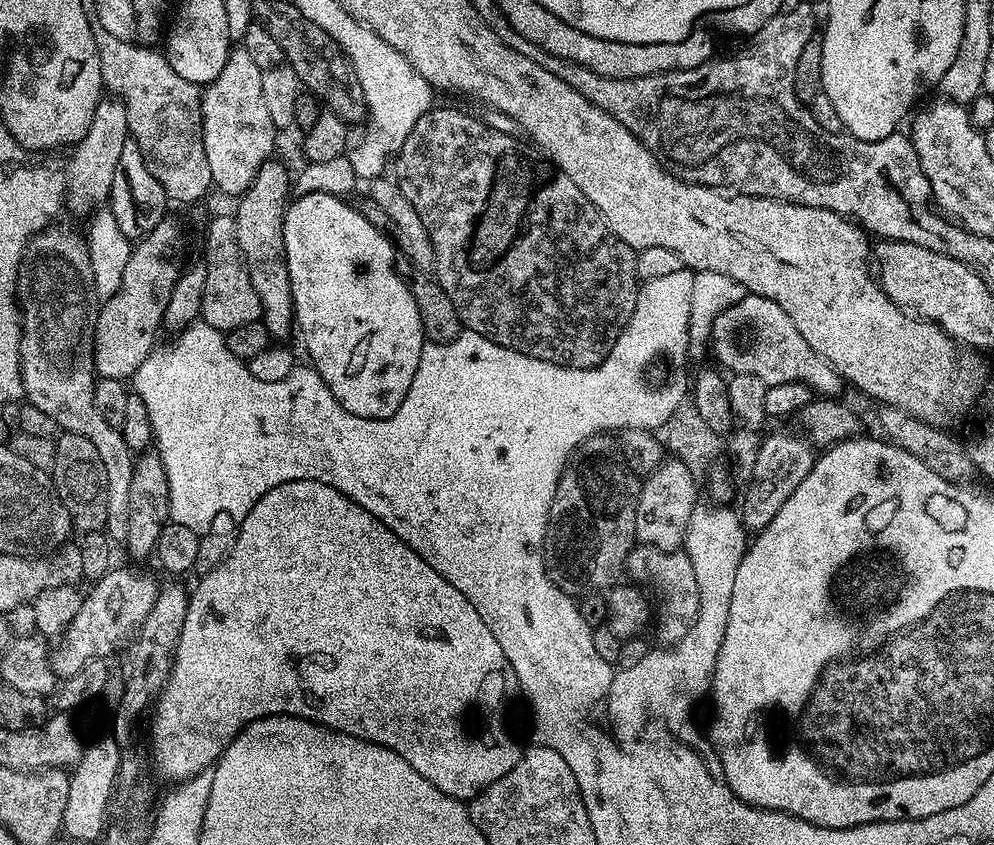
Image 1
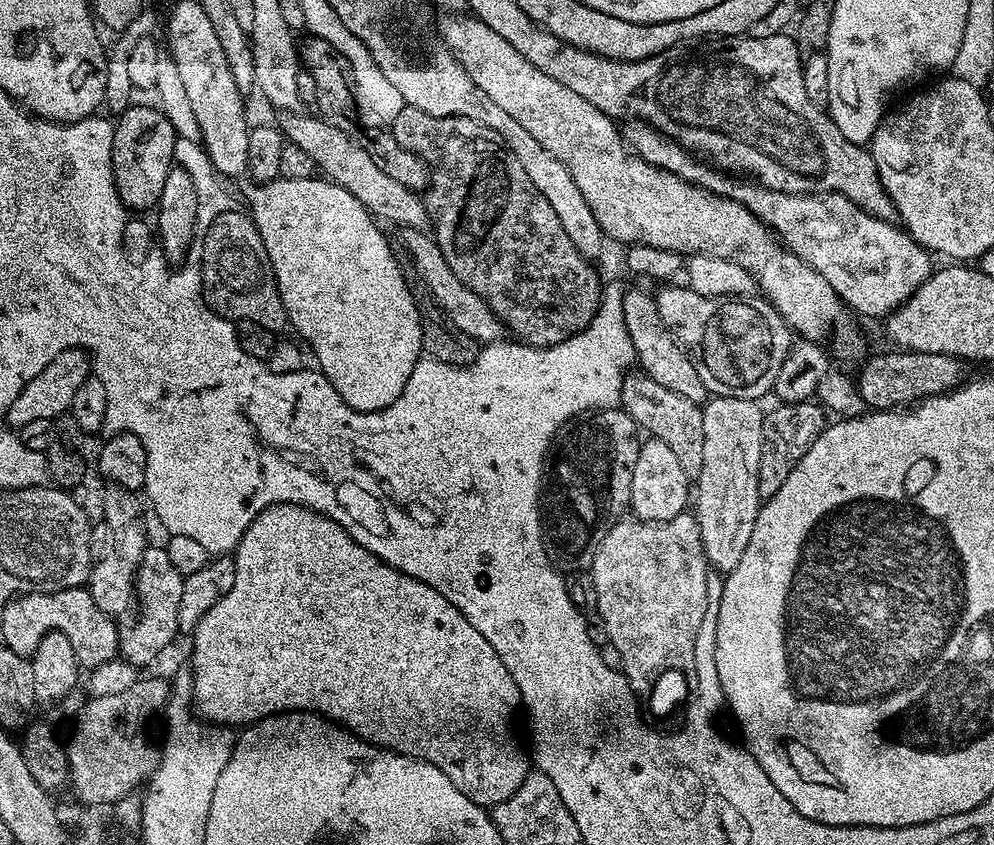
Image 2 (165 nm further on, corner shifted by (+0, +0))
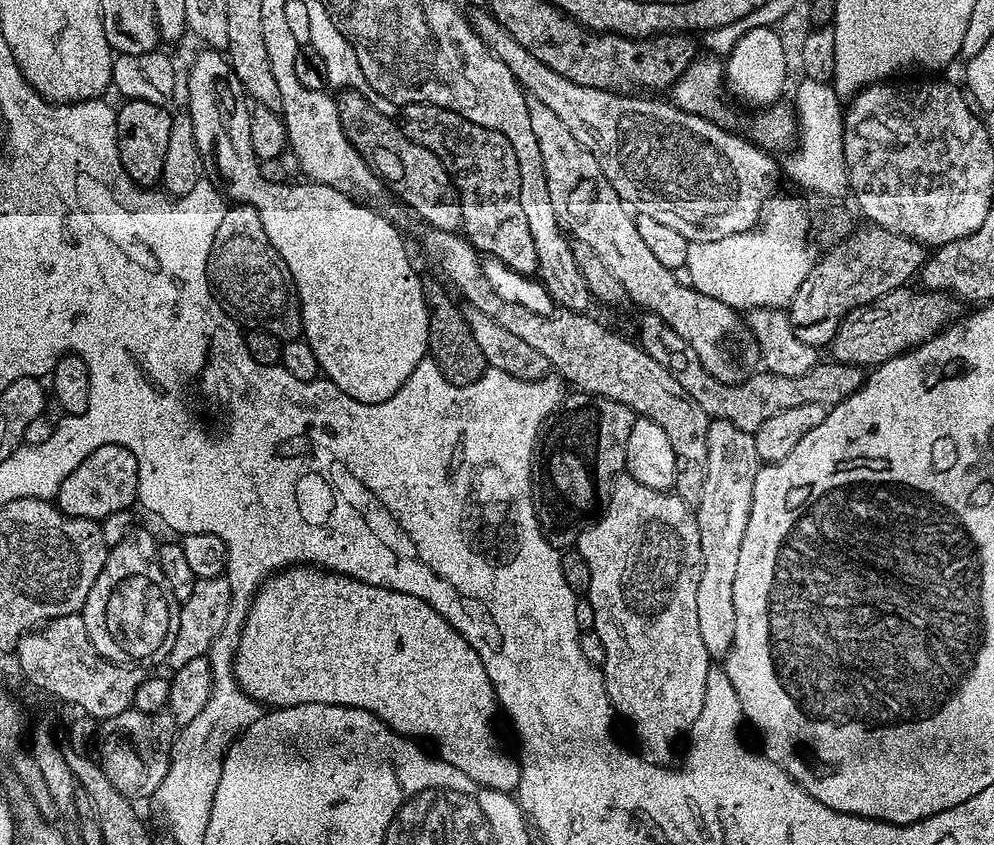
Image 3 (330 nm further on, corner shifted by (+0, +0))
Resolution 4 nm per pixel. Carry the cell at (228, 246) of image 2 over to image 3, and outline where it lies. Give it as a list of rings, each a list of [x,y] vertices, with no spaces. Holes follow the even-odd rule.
[[[233,203],[228,207],[223,209],[218,230],[212,233],[212,249],[208,255],[208,279],[213,292],[241,325],[249,329],[261,328],[285,342],[297,339],[302,332],[300,299],[286,262],[282,262],[270,238],[266,238],[266,230],[262,230],[262,218],[258,218],[258,210],[254,210],[254,206]]]

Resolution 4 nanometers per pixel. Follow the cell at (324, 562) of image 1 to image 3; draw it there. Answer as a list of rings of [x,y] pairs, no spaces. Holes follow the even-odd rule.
[[[288,566],[278,572],[273,572],[271,576],[265,579],[264,583],[256,590],[256,596],[252,599],[252,605],[248,611],[246,622],[242,626],[240,641],[236,647],[236,656],[232,659],[232,669],[236,675],[238,686],[252,700],[257,700],[261,706],[273,708],[289,708],[299,704],[337,704],[347,708],[361,708],[370,714],[377,716],[383,724],[388,725],[392,731],[399,736],[415,738],[417,741],[425,742],[429,740],[436,749],[435,755],[441,760],[445,760],[450,766],[462,770],[466,778],[472,778],[482,786],[490,790],[499,792],[515,793],[520,787],[520,762],[515,755],[507,756],[500,749],[500,744],[496,741],[496,736],[492,733],[492,719],[498,716],[498,705],[496,703],[496,691],[486,674],[486,666],[482,666],[482,658],[446,622],[434,606],[422,602],[414,594],[402,594],[398,590],[390,590],[382,586],[370,586],[366,582],[356,580],[353,576],[343,576],[337,572],[329,572],[323,568],[315,566]]]

